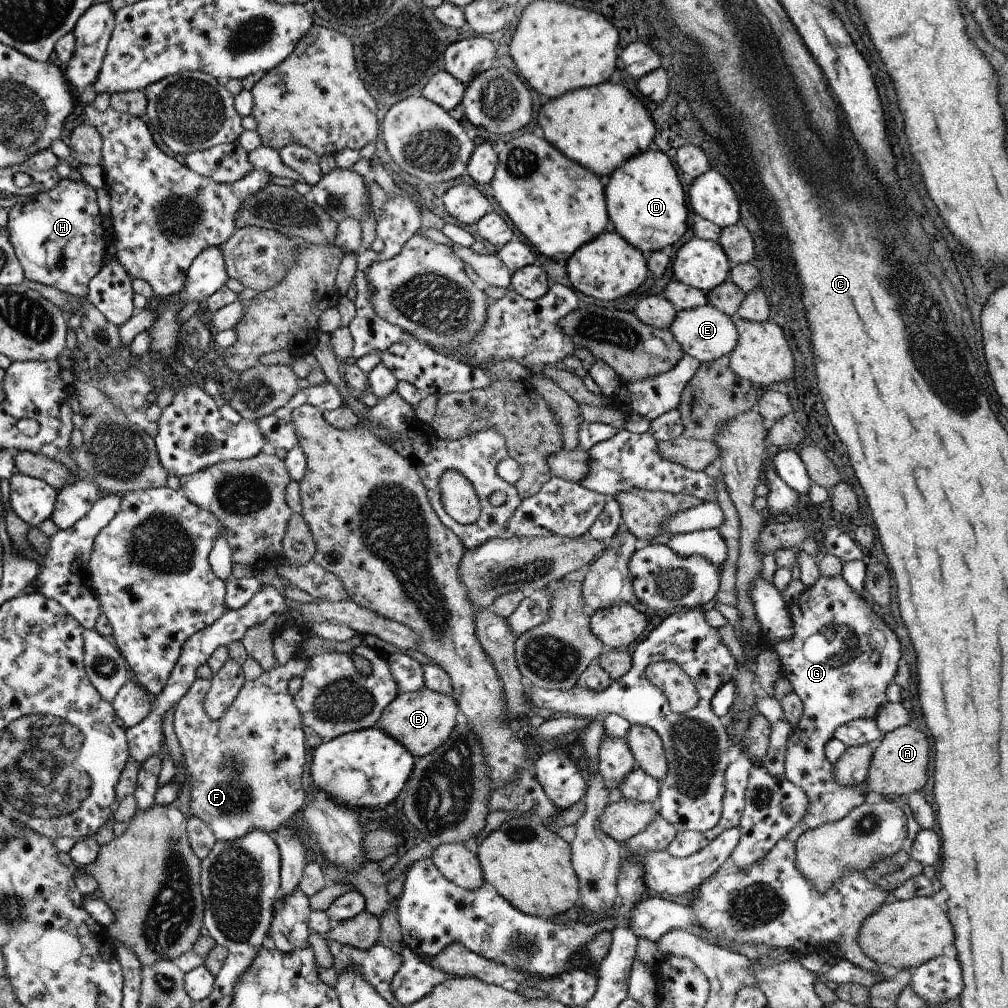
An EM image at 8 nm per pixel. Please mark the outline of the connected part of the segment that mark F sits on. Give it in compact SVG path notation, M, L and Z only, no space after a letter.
M295 656L286 665L264 671L260 678L252 682L246 681L222 719L212 719L204 707L204 701L211 690L211 679L197 678L175 706L173 724L182 746L183 773L190 778L191 812L210 826L215 839L220 842L242 838L250 830L264 830L275 836L280 826L288 826L288 822L292 822L292 818L304 810L306 794L302 788L302 766L306 764L306 748L301 712L298 712L299 707L292 702L292 696L288 696L288 682L292 678L302 678L308 666L306 662L306 658Z

